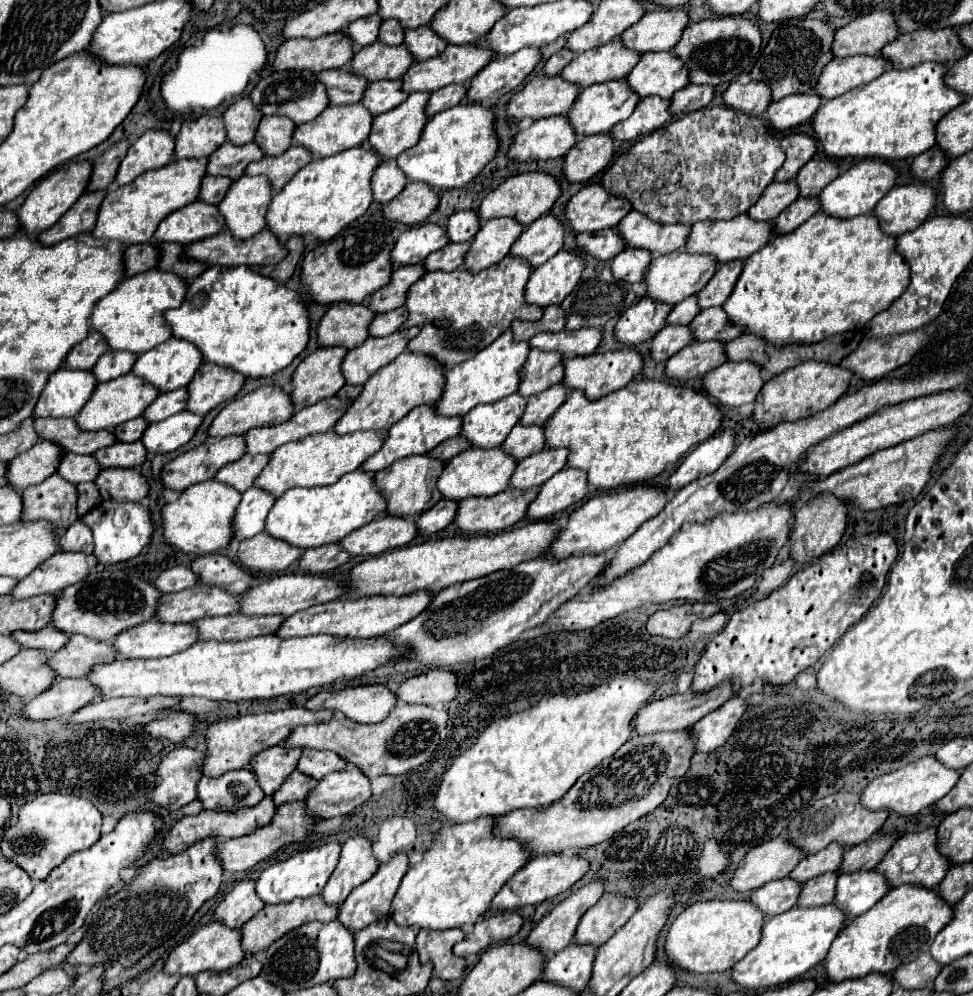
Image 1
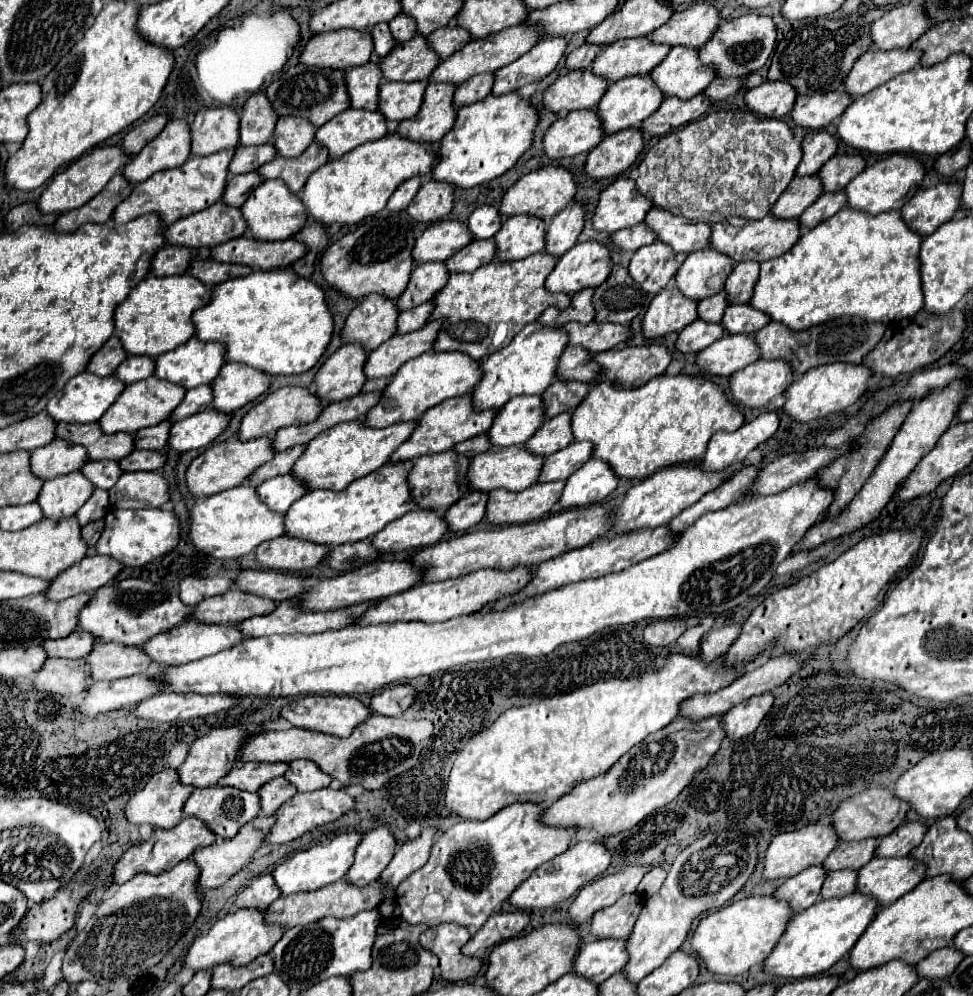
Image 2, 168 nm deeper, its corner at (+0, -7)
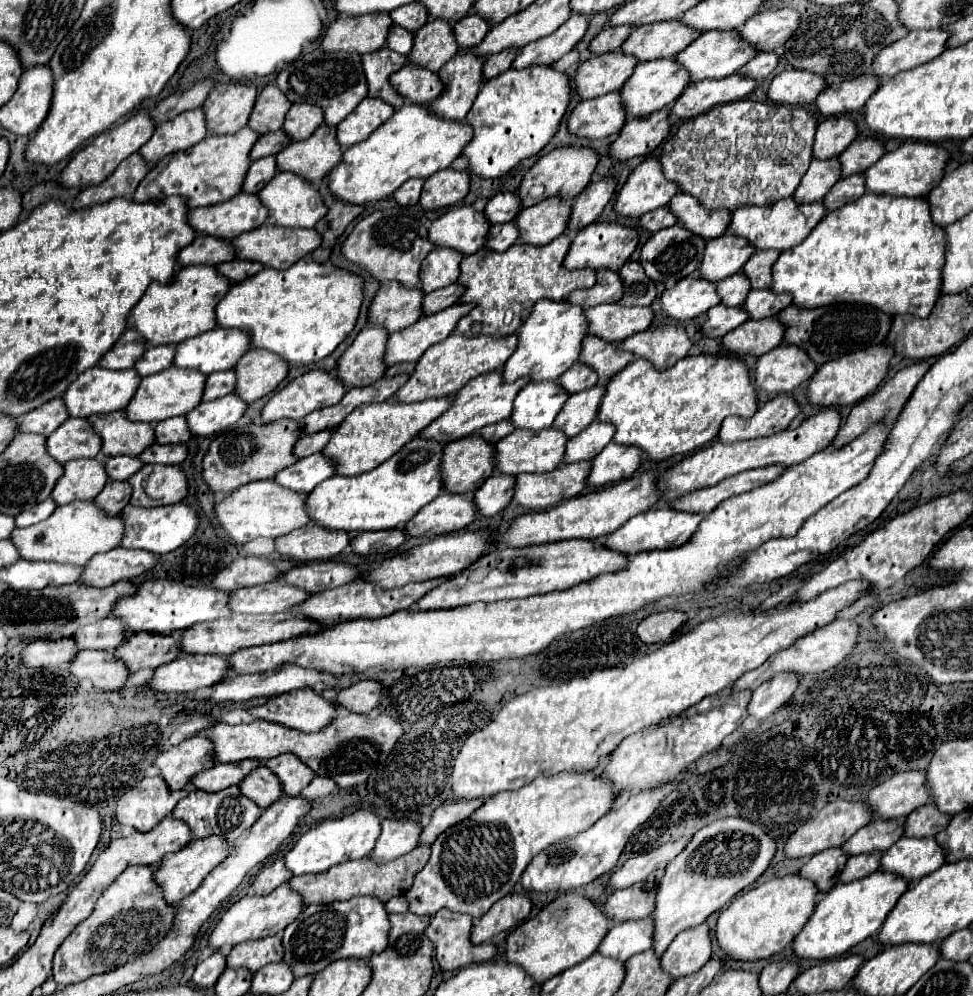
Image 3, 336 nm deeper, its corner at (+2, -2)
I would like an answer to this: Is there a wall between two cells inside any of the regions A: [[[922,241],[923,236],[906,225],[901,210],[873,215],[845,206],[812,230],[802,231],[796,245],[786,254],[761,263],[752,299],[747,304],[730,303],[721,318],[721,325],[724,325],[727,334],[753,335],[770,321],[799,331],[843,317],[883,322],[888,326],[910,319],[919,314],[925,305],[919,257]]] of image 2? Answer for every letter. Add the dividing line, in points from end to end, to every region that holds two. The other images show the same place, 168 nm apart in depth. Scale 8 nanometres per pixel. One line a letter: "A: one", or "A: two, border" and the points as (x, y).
A: two, border (749, 302), (754, 308), (764, 312), (771, 320)

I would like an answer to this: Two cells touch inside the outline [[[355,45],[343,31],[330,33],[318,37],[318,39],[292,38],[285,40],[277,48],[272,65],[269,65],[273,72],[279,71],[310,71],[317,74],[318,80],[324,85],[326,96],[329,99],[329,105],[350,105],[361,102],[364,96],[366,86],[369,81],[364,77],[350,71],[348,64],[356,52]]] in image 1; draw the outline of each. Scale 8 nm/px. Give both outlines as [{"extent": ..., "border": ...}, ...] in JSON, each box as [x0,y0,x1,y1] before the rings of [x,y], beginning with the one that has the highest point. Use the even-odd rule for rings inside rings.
[{"extent":[269,31,356,74],"border":[[[343,31],[312,40],[292,38],[277,48],[269,67],[273,72],[296,70],[317,74],[348,66],[356,49]]]},{"extent":[317,66,369,105],"border":[[[348,66],[329,69],[317,73],[317,78],[324,85],[329,105],[350,105],[361,102],[369,81],[352,73]]]}]

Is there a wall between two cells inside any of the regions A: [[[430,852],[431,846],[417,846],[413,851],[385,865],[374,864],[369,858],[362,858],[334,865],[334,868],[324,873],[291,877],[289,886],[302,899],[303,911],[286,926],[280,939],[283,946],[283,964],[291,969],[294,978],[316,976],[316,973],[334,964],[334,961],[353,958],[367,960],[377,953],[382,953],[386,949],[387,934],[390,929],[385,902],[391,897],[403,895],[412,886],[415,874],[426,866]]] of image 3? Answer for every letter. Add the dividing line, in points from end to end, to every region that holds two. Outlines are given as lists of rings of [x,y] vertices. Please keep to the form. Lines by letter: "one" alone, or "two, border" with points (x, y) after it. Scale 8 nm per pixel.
A: two, border (384, 903), (374, 896), (357, 895), (328, 904), (312, 903), (303, 908)

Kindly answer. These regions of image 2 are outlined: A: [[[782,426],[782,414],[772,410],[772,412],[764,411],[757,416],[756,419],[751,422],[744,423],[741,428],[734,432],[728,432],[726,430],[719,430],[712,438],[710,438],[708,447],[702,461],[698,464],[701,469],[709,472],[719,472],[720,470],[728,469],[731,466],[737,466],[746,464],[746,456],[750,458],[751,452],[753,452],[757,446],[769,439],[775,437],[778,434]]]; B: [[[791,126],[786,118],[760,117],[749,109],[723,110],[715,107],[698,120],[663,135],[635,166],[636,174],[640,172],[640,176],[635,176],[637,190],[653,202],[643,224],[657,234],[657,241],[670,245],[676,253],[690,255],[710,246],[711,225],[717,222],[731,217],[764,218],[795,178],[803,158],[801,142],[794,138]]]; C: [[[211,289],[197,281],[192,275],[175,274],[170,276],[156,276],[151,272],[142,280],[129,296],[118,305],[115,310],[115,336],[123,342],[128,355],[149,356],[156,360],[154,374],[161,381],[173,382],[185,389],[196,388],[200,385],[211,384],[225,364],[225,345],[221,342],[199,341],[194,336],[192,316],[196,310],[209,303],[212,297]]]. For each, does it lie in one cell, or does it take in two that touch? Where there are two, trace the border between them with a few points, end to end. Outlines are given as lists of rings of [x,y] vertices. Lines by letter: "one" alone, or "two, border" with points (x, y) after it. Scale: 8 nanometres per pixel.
A: one
B: two, border (653, 207), (659, 206), (692, 220), (705, 221), (710, 226)
C: two, border (194, 336), (176, 347), (164, 351), (155, 359)

